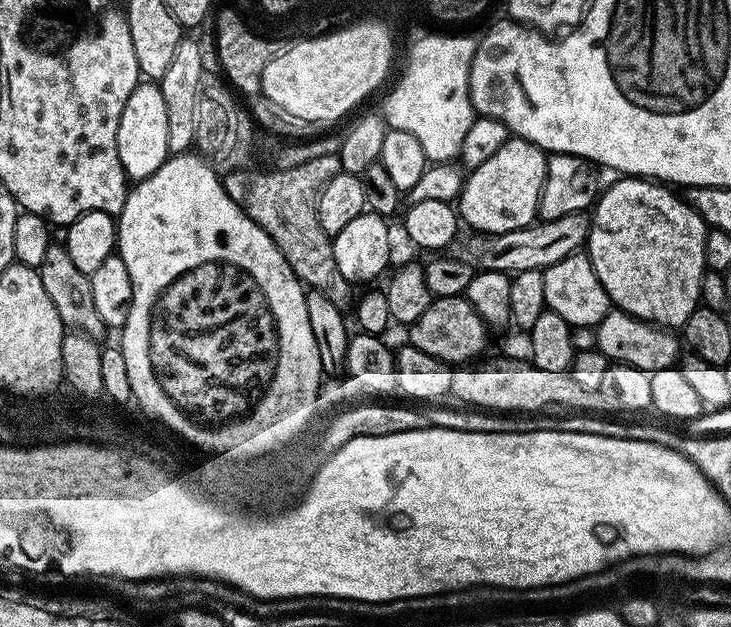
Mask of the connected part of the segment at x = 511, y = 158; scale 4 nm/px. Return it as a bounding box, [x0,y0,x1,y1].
[458,138,548,236]

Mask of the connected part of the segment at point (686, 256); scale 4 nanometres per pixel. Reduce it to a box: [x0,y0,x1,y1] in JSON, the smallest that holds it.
[586,175,709,330]

